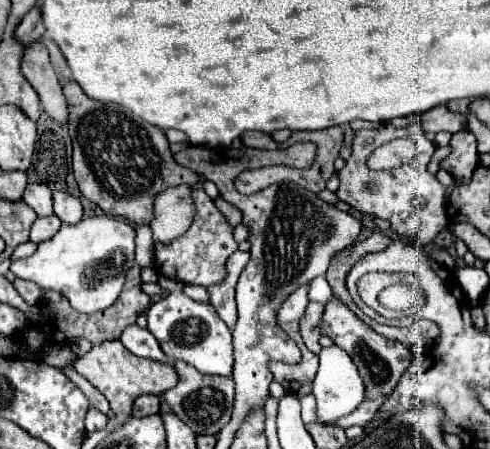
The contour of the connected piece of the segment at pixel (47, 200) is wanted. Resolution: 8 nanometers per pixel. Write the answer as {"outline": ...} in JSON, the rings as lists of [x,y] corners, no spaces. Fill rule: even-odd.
{"outline":[[[28,184],[24,192],[24,202],[38,214],[50,216],[52,212],[52,190],[46,184]]]}

